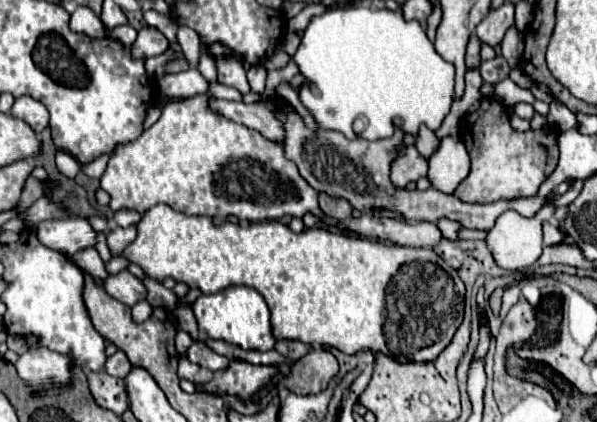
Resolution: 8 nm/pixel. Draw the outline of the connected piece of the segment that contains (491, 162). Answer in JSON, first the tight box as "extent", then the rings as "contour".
{"extent":[454,97,550,203],"contour":[[[484,97],[480,107],[460,121],[460,139],[470,155],[470,173],[456,187],[454,197],[466,203],[494,203],[500,199],[518,199],[536,195],[548,177],[550,131],[516,133],[510,127],[508,109],[496,99]]]}

